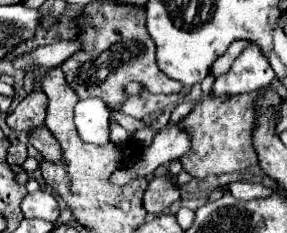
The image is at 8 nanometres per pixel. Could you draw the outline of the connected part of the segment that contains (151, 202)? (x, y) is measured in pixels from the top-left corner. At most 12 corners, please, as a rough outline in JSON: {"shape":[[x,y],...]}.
{"shape":[[154,176],[144,208],[160,214],[180,194],[172,176]]}

